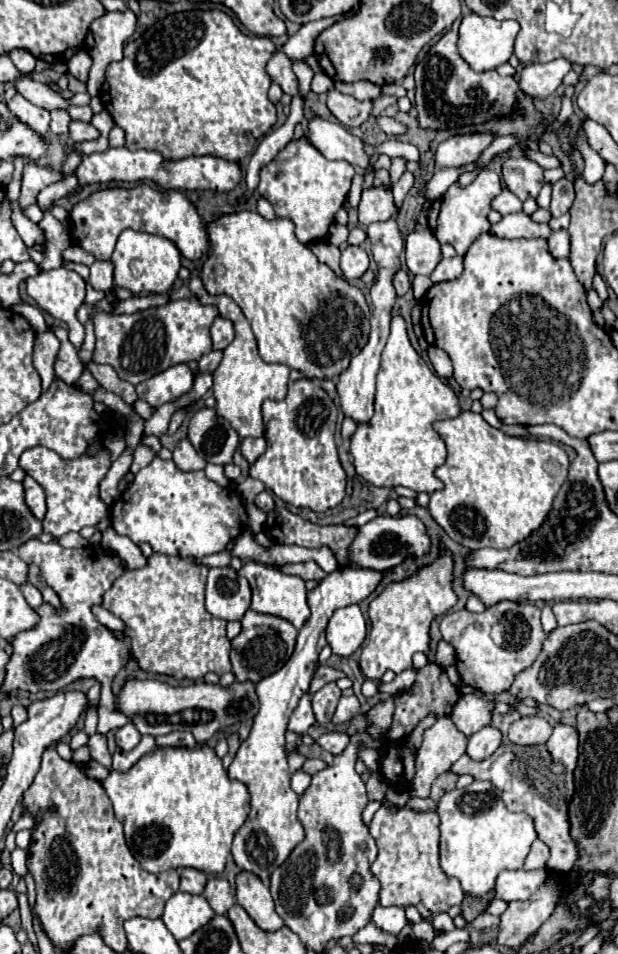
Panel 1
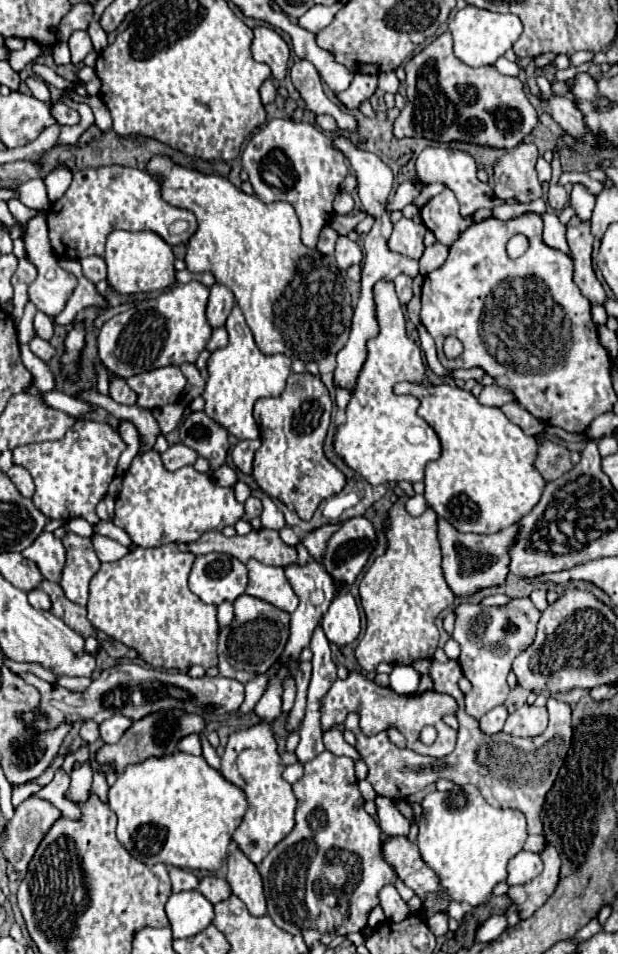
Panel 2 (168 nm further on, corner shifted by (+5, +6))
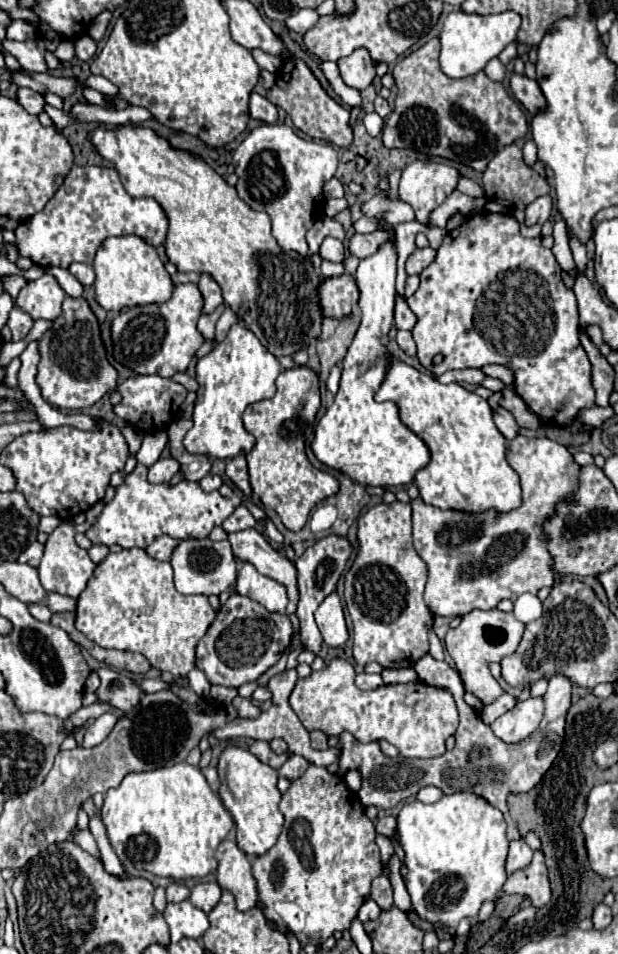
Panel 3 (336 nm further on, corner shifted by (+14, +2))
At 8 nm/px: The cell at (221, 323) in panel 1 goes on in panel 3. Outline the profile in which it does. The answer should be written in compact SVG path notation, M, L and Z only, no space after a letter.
M202 273L198 287L204 295L204 313L212 313L224 301L220 285L214 281L214 277L210 277L208 273Z

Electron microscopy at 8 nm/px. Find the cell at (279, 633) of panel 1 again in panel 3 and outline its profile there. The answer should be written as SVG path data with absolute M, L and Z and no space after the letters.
M234 593L218 611L218 617L198 641L196 649L196 667L204 671L206 679L212 685L240 687L248 681L256 681L272 665L278 663L284 649L292 639L292 623L288 615L268 613L256 601Z

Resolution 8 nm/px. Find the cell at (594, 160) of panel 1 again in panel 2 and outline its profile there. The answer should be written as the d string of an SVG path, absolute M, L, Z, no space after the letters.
M575 183L573 191L571 191L571 207L575 209L575 213L581 219L591 219L591 213L595 207L595 195L589 193L585 185Z

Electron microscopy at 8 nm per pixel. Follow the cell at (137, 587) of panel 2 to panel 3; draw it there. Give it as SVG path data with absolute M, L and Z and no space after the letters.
M144 549L110 553L78 597L76 629L104 649L142 653L158 671L186 675L196 667L196 643L204 637L216 611L206 595L182 595L172 581L172 565L156 561Z

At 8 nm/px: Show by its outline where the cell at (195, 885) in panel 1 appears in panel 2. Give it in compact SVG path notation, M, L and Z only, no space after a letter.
M169 867L169 875L171 875L171 883L173 883L173 891L179 893L179 891L191 891L191 889L197 889L197 877L187 871L187 869L175 869L175 867Z

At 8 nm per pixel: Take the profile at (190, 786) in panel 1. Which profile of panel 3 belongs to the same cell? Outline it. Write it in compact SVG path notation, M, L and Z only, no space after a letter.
M188 763L126 775L120 787L110 789L106 793L100 817L108 831L110 845L114 847L124 867L132 865L138 871L150 871L152 875L176 881L190 877L206 877L208 873L214 873L216 847L220 845L222 839L226 839L226 835L234 827L234 819L224 809L220 797L212 793L202 771Z

